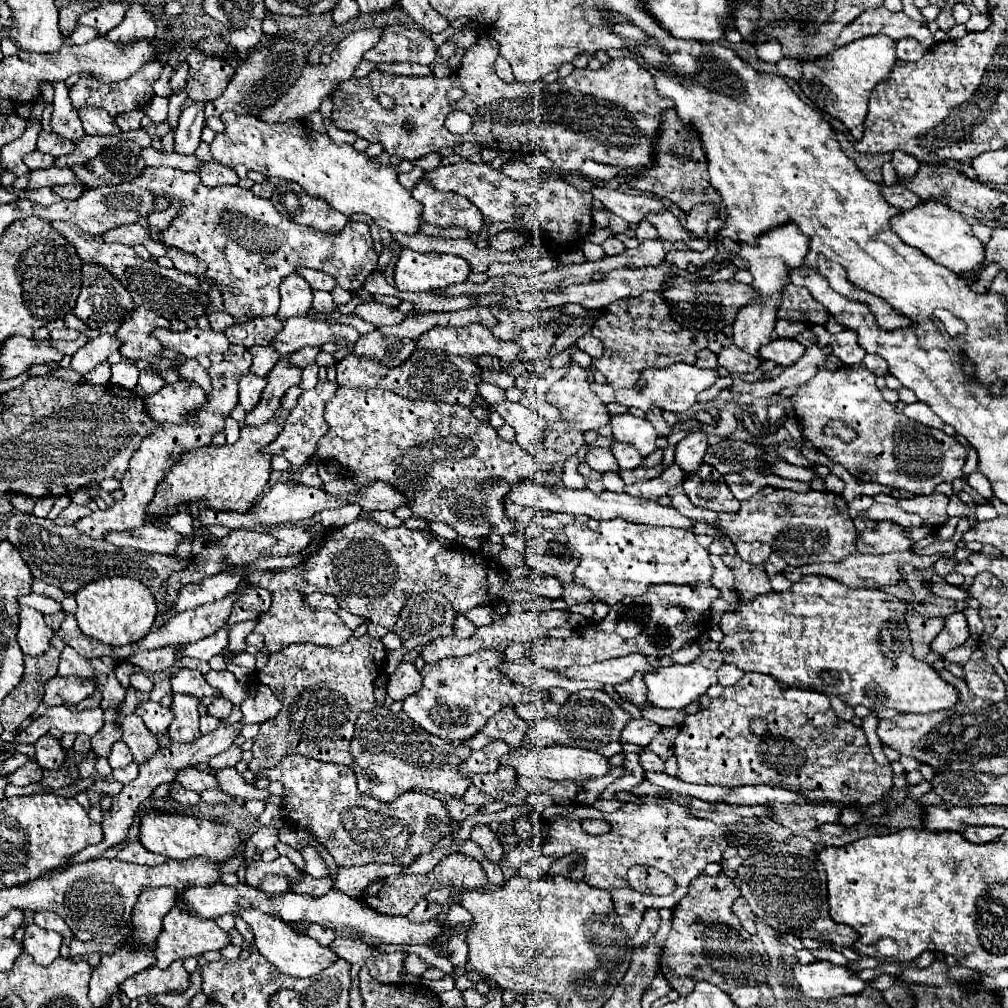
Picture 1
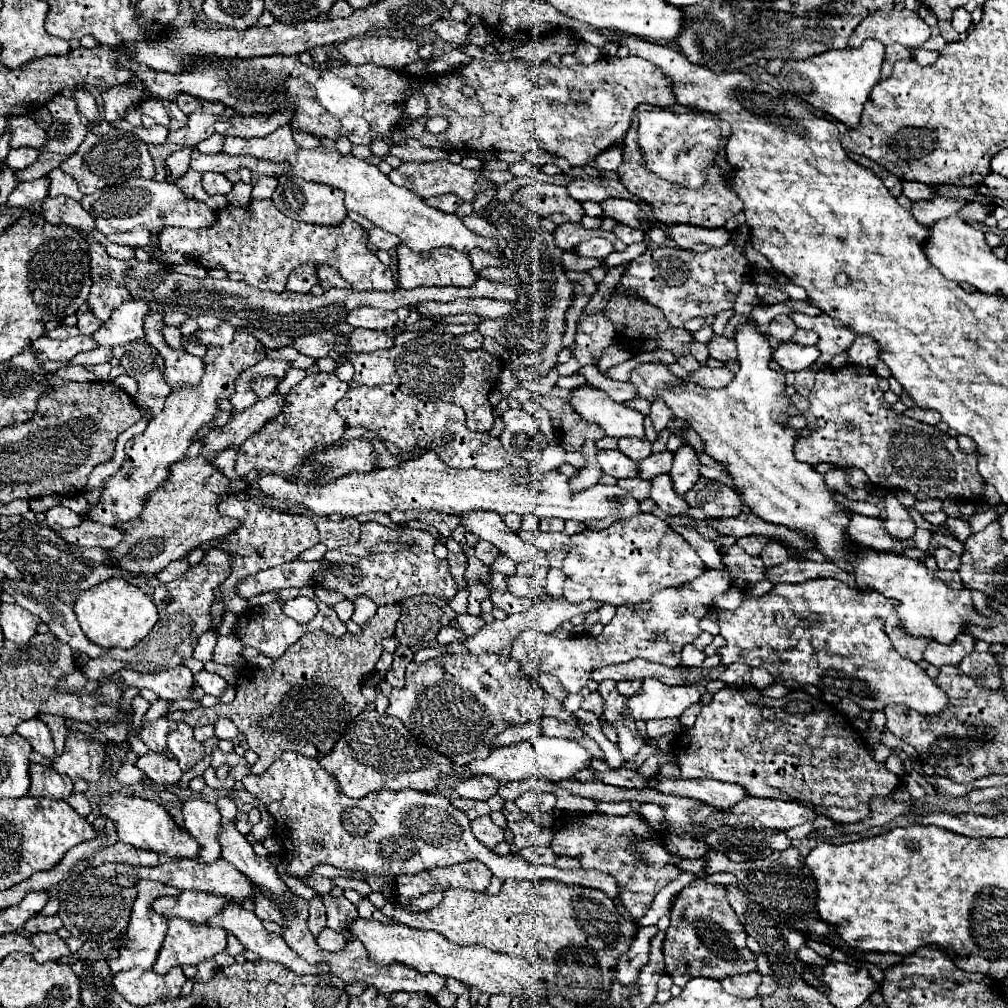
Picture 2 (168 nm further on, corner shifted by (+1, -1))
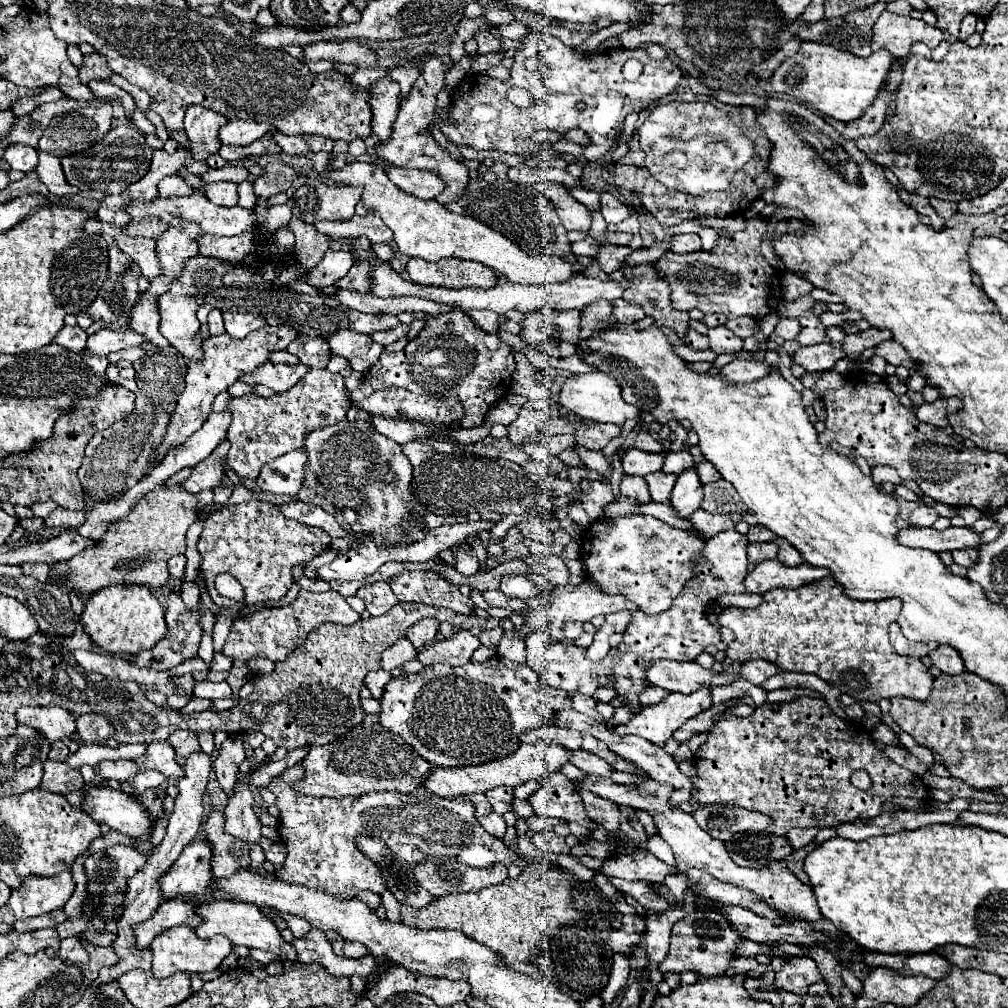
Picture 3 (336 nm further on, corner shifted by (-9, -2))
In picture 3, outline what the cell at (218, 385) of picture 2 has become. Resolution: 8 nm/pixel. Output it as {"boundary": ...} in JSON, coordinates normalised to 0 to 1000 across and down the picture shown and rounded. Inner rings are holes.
{"boundary":[[[275,321],[253,327],[241,337],[231,337],[227,331],[207,333],[205,337],[201,337],[201,355],[188,359],[188,367],[184,373],[184,387],[176,397],[176,405],[170,413],[164,437],[152,448],[152,452],[166,450],[168,444],[182,440],[189,431],[193,431],[209,411],[209,401],[217,389],[223,389],[231,379],[235,379],[235,375],[241,369],[251,369],[253,365],[263,361],[271,347],[283,347],[293,337],[293,333],[295,333],[293,325],[289,325],[287,321]]]}

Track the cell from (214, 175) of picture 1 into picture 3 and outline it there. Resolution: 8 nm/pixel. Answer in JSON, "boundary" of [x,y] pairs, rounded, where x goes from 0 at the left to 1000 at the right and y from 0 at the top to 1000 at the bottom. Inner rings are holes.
{"boundary":[[[231,181],[205,183],[203,192],[215,204],[235,204],[235,183]]]}

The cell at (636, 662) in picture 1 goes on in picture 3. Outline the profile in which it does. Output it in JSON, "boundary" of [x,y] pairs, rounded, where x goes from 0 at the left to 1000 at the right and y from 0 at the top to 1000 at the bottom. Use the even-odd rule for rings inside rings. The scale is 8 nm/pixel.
{"boundary":[[[654,655],[648,663],[642,665],[644,679],[656,681],[664,687],[688,688],[695,681],[705,681],[707,665],[699,665],[691,657],[668,657],[668,655]]]}

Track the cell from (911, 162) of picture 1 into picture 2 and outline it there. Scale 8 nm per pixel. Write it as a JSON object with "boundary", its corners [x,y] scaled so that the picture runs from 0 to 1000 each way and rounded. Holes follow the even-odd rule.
{"boundary":[[[894,178],[894,184],[896,184],[896,191],[908,199],[908,197],[924,197],[928,195],[928,191],[924,191],[924,186],[918,184],[918,182],[912,182],[912,180],[898,180]]]}

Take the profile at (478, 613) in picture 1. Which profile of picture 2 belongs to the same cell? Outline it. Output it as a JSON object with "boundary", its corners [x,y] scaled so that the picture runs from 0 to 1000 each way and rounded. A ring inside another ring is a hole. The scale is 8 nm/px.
{"boundary":[[[472,576],[466,577],[465,580],[465,600],[463,600],[463,608],[467,610],[477,610],[477,596],[485,590],[483,582],[479,578],[474,578]]]}

